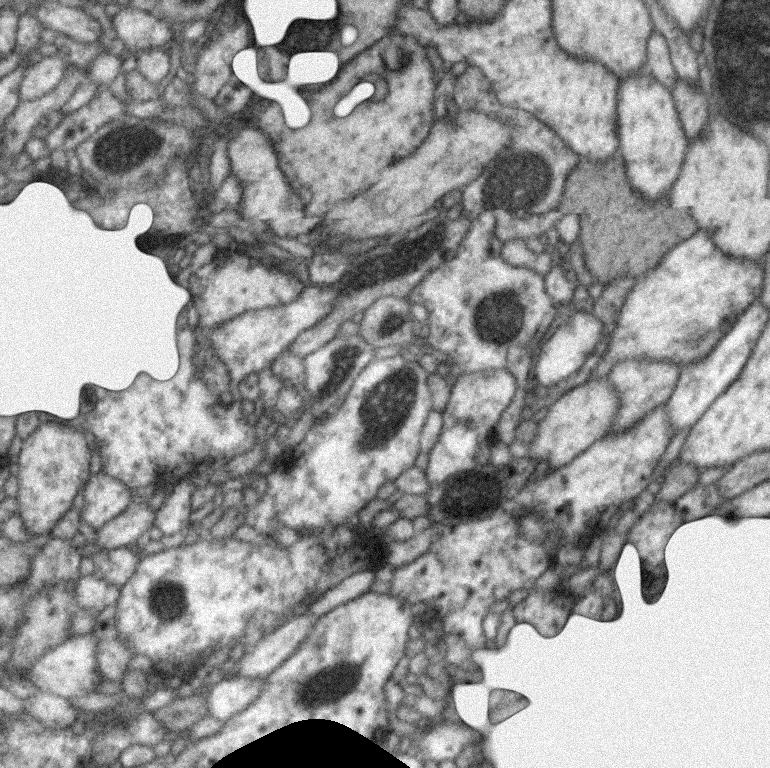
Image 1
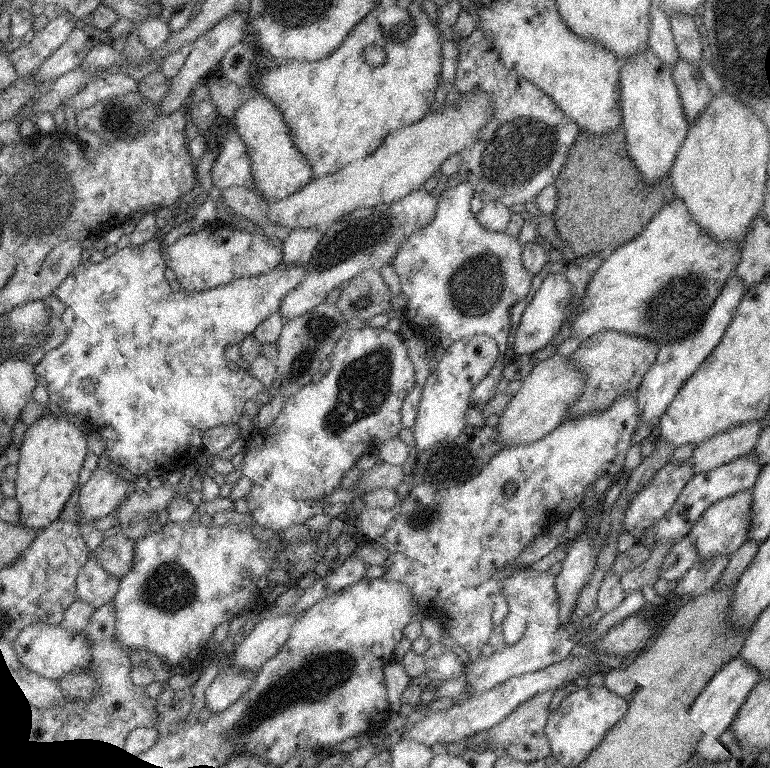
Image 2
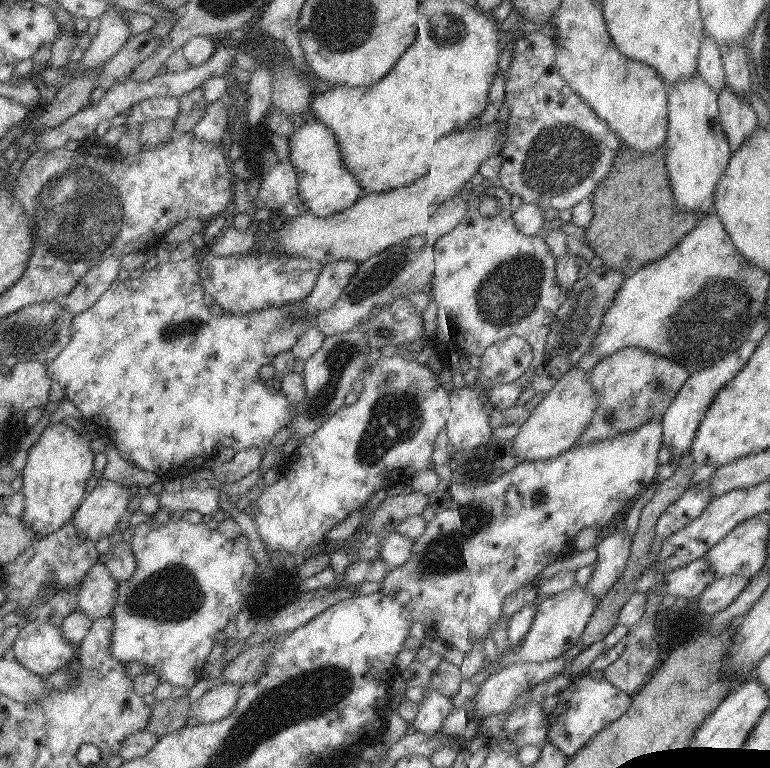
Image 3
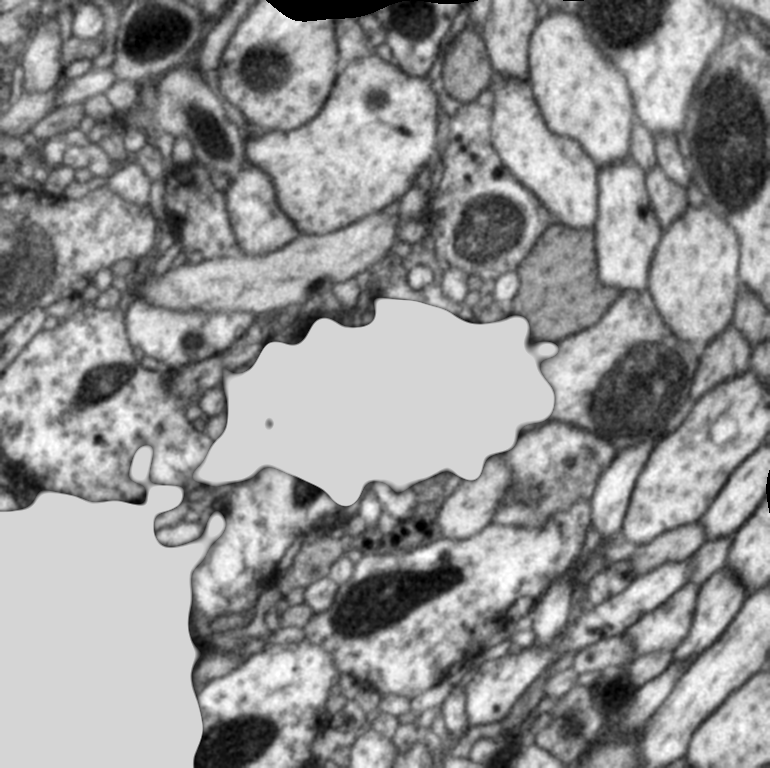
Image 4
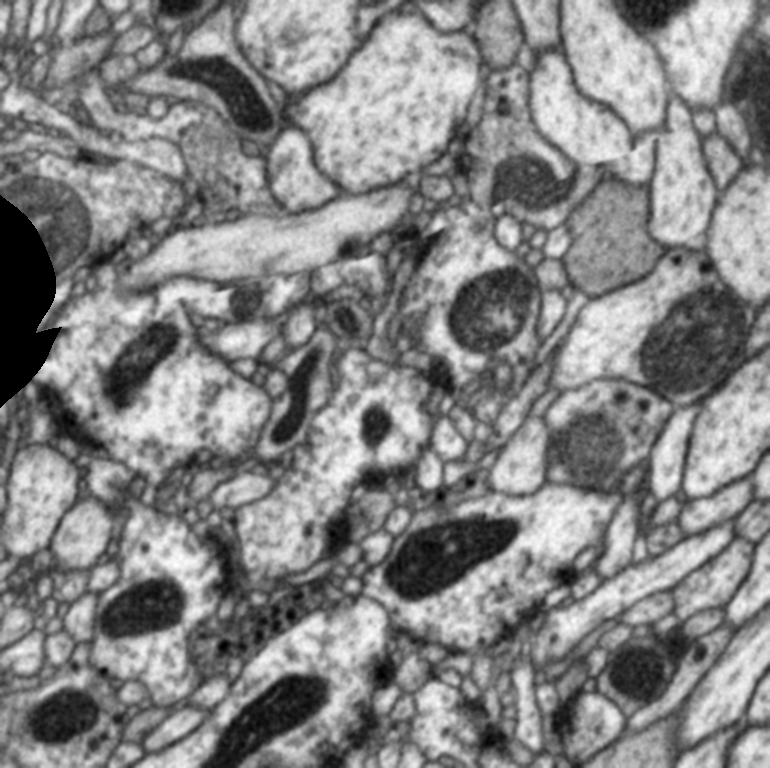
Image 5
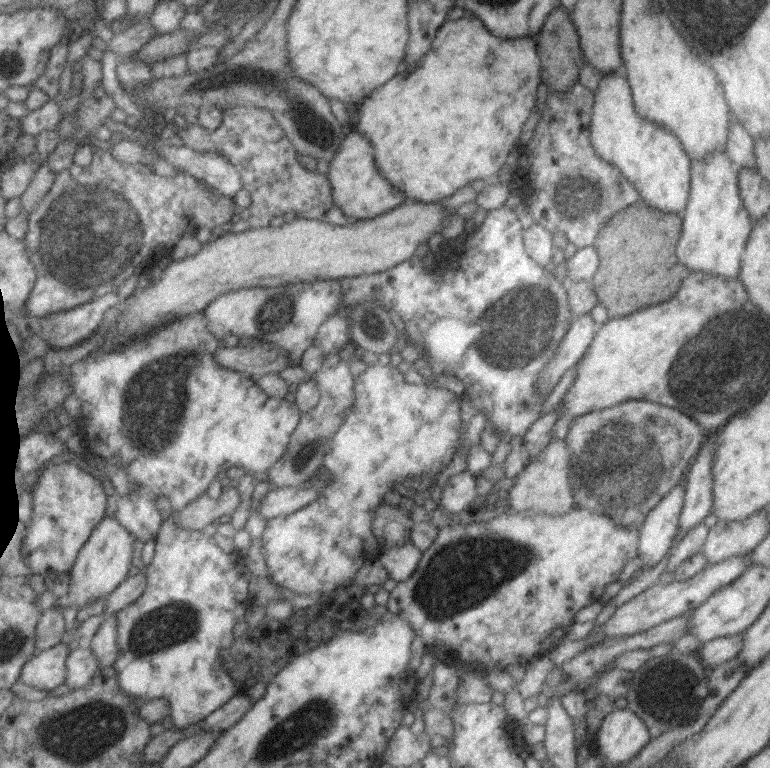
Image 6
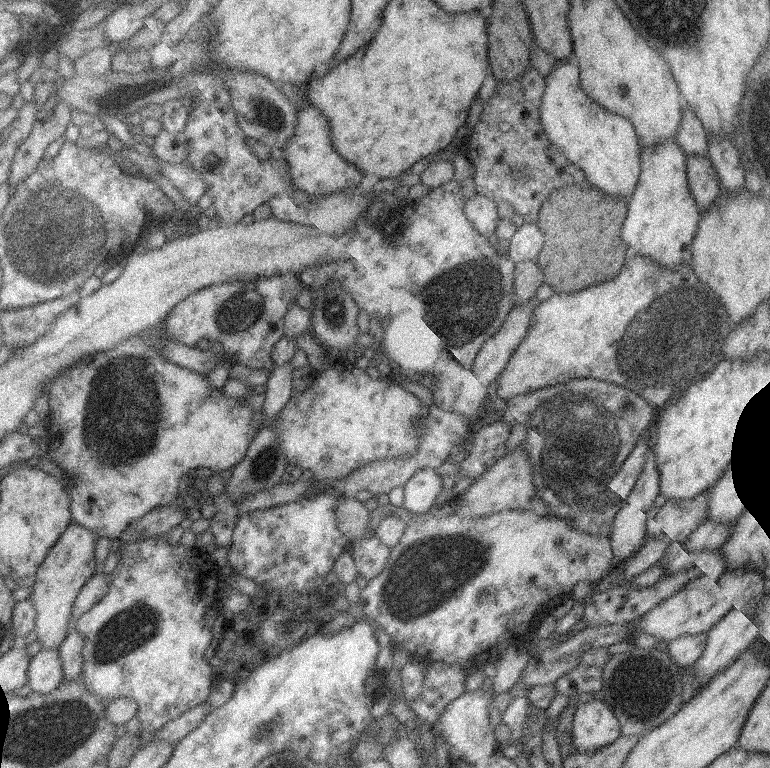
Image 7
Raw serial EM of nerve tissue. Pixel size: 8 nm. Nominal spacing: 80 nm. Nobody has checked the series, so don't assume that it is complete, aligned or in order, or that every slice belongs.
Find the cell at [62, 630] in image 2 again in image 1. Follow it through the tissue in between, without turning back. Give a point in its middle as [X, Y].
[73, 670]

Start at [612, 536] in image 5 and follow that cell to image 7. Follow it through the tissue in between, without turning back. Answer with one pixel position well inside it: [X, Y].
[628, 533]

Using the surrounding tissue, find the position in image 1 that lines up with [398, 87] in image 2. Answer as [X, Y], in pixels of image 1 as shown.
[400, 119]

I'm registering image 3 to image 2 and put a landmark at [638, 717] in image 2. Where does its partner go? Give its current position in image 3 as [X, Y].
[638, 715]

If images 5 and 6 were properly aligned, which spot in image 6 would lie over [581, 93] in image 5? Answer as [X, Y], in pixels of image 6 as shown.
[636, 103]

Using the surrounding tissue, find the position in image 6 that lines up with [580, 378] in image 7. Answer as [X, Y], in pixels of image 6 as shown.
[632, 402]

